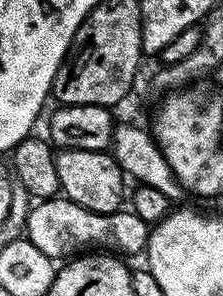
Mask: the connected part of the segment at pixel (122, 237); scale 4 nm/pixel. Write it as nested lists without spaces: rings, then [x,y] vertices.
[[[54,196],[30,207],[25,236],[41,254],[57,262],[90,249],[87,248],[89,246],[97,246],[99,248],[96,249],[121,258],[142,255],[146,251],[150,229],[150,225],[137,217],[133,210],[122,208],[109,215],[99,215],[95,211],[85,210],[67,197]]]

